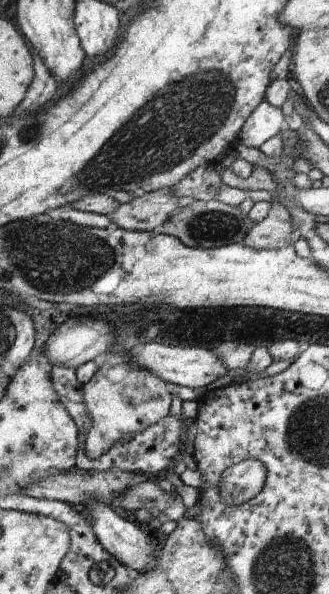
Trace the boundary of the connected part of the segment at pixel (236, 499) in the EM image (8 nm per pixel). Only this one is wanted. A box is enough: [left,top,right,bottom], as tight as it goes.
[221,458,267,506]

